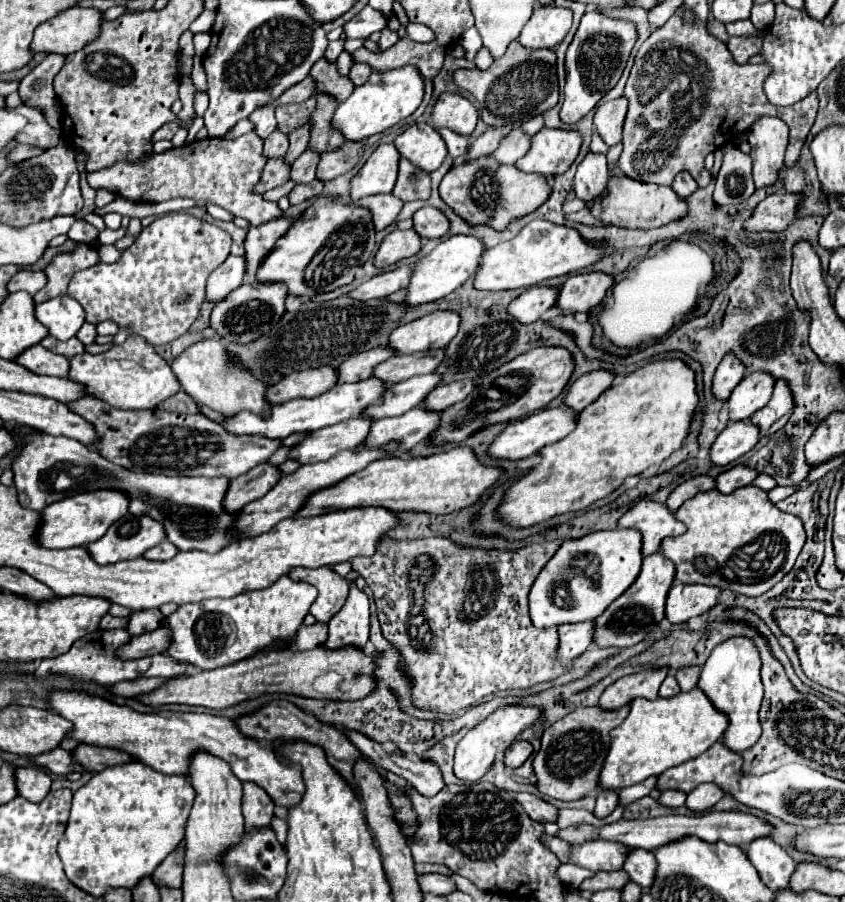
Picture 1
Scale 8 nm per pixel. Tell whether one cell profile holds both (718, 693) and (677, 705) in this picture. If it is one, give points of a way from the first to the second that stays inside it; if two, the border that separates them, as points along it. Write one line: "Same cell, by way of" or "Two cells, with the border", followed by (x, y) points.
Two cells, with the border (697, 687), (710, 698), (712, 704), (718, 710), (721, 710), (728, 716), (729, 724), (723, 737)

